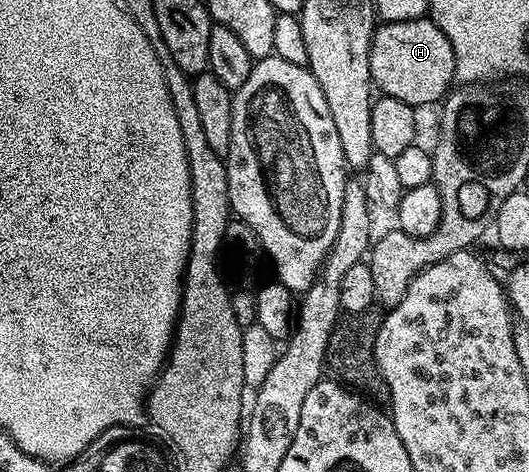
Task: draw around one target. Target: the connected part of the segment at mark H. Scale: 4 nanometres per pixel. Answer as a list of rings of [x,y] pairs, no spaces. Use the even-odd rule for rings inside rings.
[[[423,17],[375,26],[370,42],[370,81],[381,94],[396,97],[396,101],[404,101],[415,109],[429,103],[438,105],[451,90],[455,73],[452,41],[444,37],[433,19]]]

